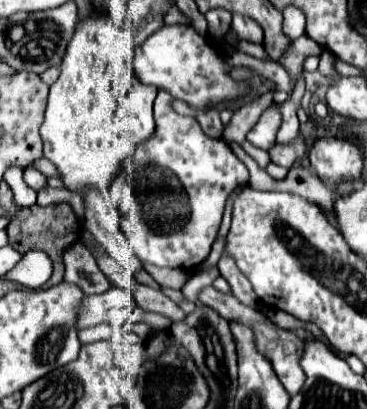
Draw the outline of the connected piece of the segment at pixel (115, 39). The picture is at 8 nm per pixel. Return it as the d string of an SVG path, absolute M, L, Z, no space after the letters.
M91 16L77 24L77 30L67 46L61 62L61 76L49 90L45 120L41 124L43 154L51 160L59 172L63 186L69 192L83 194L87 190L109 192L113 180L119 176L123 162L135 154L135 148L147 142L155 132L153 100L157 96L155 86L141 84L133 70L133 46L131 36L123 28L115 28L105 16Z

